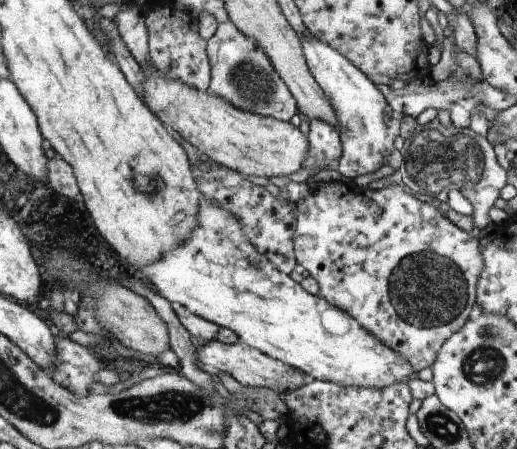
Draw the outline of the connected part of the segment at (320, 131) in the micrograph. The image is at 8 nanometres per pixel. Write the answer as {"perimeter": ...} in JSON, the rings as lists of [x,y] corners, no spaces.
{"perimeter":[[[310,119],[309,154],[302,167],[318,168],[318,170],[334,168],[339,160],[342,145],[335,126],[322,119]]]}

